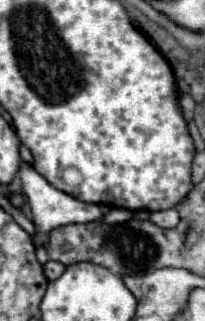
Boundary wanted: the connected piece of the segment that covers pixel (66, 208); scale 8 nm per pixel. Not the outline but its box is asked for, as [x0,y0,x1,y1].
[19,165,109,243]

